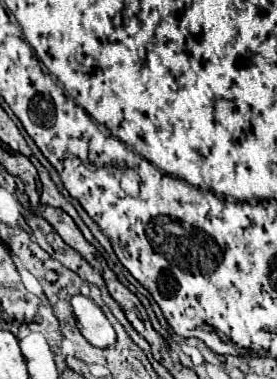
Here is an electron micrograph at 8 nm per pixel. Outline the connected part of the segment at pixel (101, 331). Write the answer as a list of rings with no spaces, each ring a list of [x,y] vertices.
[[[74,295],[72,309],[76,315],[76,323],[80,333],[94,345],[94,347],[112,347],[116,343],[116,331],[102,313],[102,309],[84,295]]]

